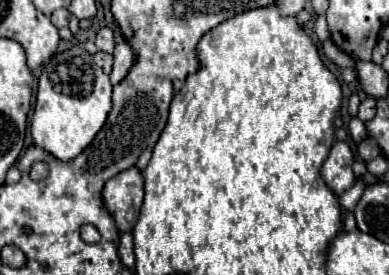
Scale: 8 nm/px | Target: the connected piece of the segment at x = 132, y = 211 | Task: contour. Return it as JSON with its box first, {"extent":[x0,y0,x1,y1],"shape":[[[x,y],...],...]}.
{"extent":[102,166,144,230],"shape":[[[132,166],[110,178],[102,190],[102,198],[118,230],[132,230],[144,198],[144,176],[140,168]]]}

